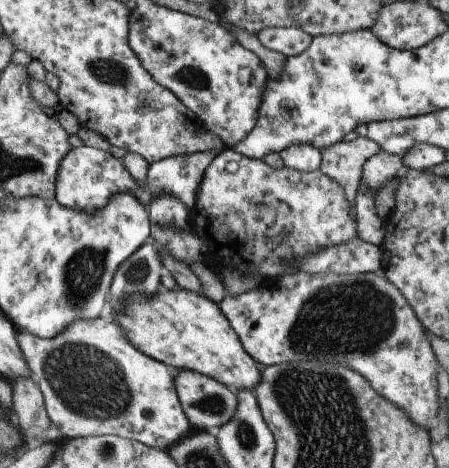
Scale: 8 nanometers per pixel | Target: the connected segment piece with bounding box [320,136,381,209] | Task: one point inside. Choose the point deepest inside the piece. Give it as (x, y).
(343, 162)

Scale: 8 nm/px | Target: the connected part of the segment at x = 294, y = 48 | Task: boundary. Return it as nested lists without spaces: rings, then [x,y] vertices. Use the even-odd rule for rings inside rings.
[[[272,27],[261,30],[259,41],[270,50],[291,57],[304,52],[312,42],[312,37],[298,27]]]

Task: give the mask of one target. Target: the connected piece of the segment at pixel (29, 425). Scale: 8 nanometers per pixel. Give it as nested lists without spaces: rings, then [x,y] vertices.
[[[18,377],[13,385],[13,412],[26,436],[42,436],[52,423],[45,409],[42,391],[30,377]]]

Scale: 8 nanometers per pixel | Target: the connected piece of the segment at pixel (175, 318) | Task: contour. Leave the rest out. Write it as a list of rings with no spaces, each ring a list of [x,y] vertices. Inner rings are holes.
[[[145,242],[123,260],[113,274],[108,290],[108,306],[114,314],[115,323],[123,330],[127,341],[150,358],[174,369],[188,369],[202,373],[215,378],[234,391],[255,388],[260,380],[260,371],[254,364],[256,360],[244,350],[220,305],[200,292],[192,292],[178,286],[173,290],[164,288],[160,283],[160,277],[165,271],[158,252],[154,252],[152,245]]]

